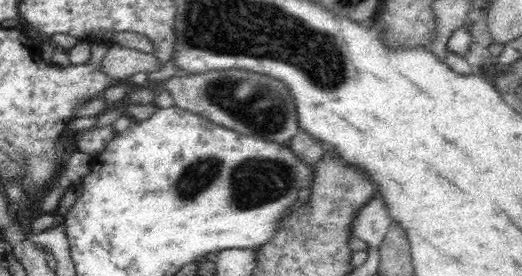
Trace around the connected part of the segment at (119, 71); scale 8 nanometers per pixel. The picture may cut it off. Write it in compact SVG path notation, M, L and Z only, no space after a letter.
M113 44L101 59L102 73L113 80L125 80L137 73L159 72L162 64L153 53L143 53Z

